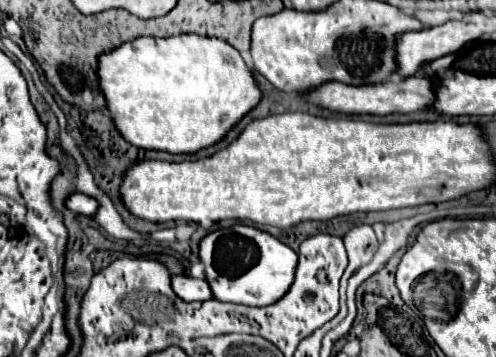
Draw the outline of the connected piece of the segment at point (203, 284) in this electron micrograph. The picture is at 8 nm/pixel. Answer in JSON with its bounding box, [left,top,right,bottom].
[173,275,213,301]

